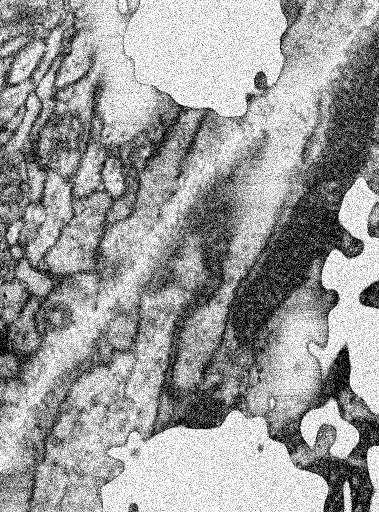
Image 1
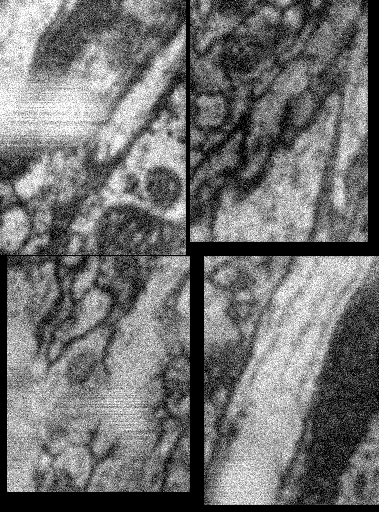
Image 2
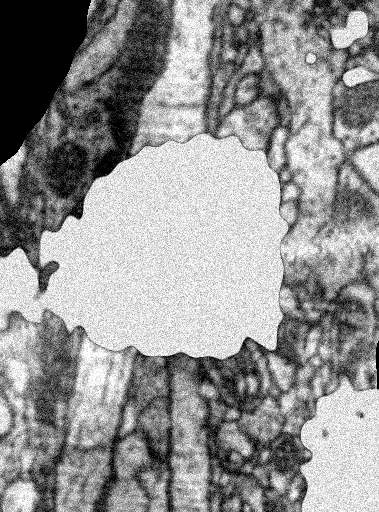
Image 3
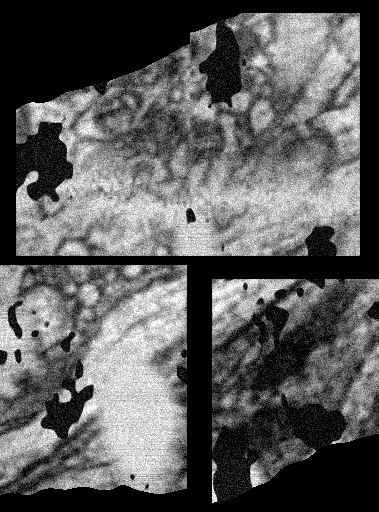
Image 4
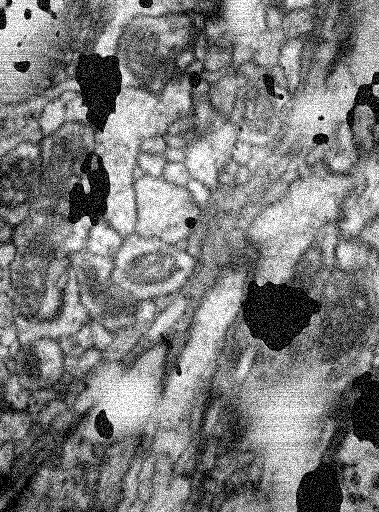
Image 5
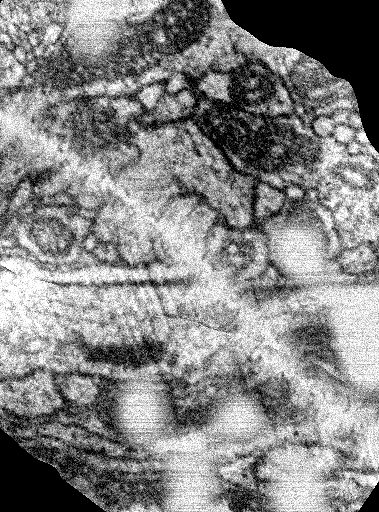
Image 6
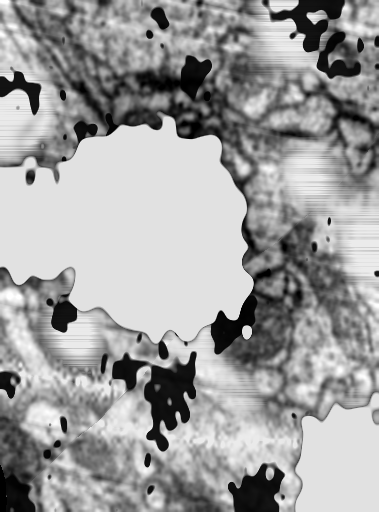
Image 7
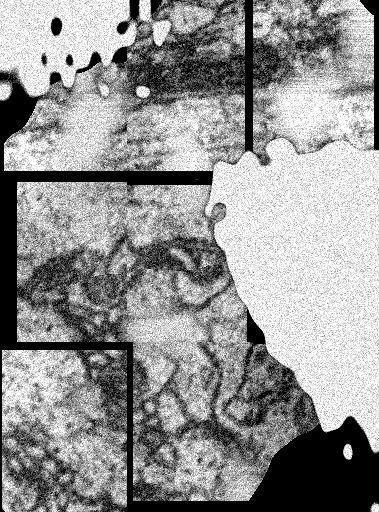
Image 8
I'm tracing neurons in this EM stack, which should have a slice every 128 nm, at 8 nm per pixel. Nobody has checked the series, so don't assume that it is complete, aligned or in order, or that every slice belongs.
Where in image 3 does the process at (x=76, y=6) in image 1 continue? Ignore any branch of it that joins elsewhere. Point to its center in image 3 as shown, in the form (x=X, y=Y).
(x=364, y=97)

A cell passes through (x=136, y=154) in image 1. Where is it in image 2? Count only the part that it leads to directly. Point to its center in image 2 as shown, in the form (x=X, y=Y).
(x=179, y=369)

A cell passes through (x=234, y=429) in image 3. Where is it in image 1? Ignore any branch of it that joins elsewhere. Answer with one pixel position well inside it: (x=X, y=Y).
(x=7, y=366)

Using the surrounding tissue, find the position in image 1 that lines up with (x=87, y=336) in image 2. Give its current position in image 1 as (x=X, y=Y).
(x=71, y=93)

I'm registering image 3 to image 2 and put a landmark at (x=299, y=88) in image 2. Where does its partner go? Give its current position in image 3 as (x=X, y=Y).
(x=182, y=383)

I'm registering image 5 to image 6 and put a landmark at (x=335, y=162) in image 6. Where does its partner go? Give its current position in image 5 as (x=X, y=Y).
(x=32, y=286)

